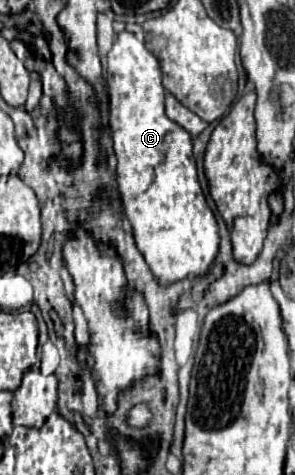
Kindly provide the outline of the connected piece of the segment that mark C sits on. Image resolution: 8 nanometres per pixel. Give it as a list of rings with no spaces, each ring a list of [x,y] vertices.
[[[122,31],[116,35],[114,47],[108,53],[108,99],[110,99],[110,137],[118,159],[116,183],[122,195],[124,213],[132,225],[136,247],[144,255],[152,273],[160,283],[180,281],[192,275],[204,275],[218,253],[218,223],[206,197],[200,189],[196,175],[196,161],[192,157],[192,139],[188,131],[170,121],[164,113],[166,91],[162,87],[160,63],[146,49],[144,41],[138,41],[134,33]]]

